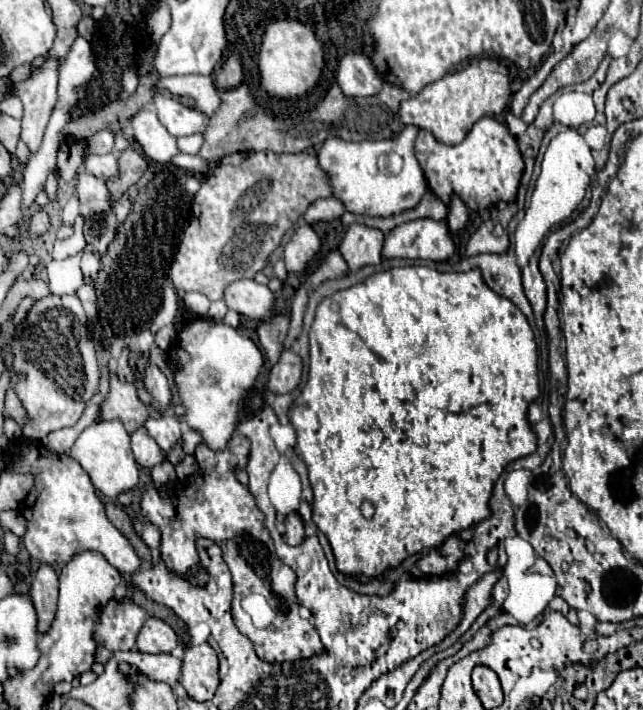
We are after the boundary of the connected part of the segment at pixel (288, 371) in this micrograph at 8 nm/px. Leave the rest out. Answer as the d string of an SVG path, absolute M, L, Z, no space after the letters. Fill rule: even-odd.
M283 351L277 365L273 365L269 375L269 389L273 393L291 393L301 383L303 361L295 351Z

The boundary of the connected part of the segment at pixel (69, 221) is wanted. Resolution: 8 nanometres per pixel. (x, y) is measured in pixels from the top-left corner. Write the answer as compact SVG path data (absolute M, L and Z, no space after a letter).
M72 196L63 208L63 224L68 226L74 226L77 214L79 214L79 200L76 196Z

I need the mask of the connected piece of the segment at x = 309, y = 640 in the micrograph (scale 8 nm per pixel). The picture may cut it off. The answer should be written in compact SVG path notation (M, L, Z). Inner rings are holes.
M241 433L233 435L229 447L225 451L213 451L203 441L195 449L195 457L199 463L199 473L191 477L187 483L177 483L169 487L169 499L163 501L157 489L149 489L141 499L141 515L155 523L161 531L161 559L177 573L189 573L191 567L197 563L195 539L207 537L213 539L221 551L223 561L227 563L233 583L235 583L235 605L233 605L233 619L237 629L251 637L255 645L257 657L267 663L283 663L283 661L301 661L325 651L317 629L299 615L299 601L295 595L295 581L297 575L291 567L287 567L275 553L273 539L265 527L265 515L257 507L253 495L247 487L243 487L235 471L245 469L249 461L251 445L249 439ZM249 593L261 593L273 611L277 613L273 621L273 631L257 629L253 623L245 621L241 599Z

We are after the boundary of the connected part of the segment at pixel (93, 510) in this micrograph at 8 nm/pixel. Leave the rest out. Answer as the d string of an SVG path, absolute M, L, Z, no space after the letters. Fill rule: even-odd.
M41 443L39 447L29 445L27 453L21 451L11 463L13 471L33 471L37 483L29 491L25 505L21 505L21 515L27 519L27 533L23 543L29 555L41 563L67 563L83 551L99 551L103 557L121 573L133 575L141 567L141 557L135 553L127 537L107 519L105 507L95 493L95 487L85 473L85 469L69 455L57 455L47 451Z

